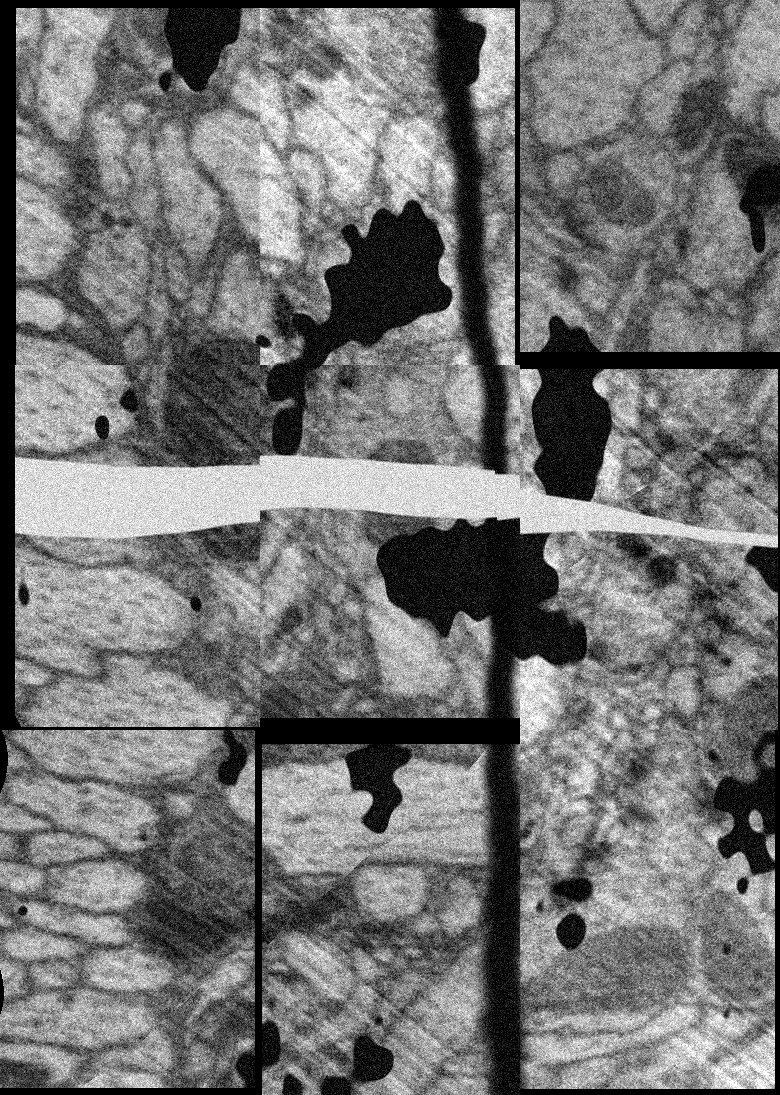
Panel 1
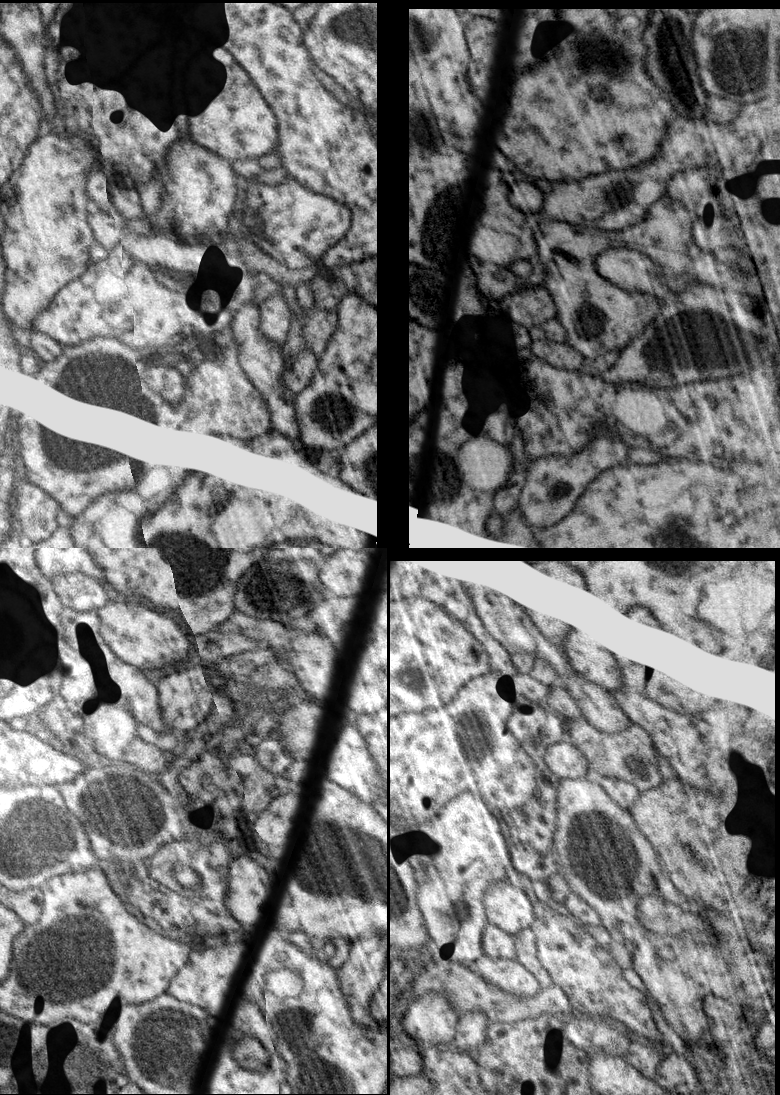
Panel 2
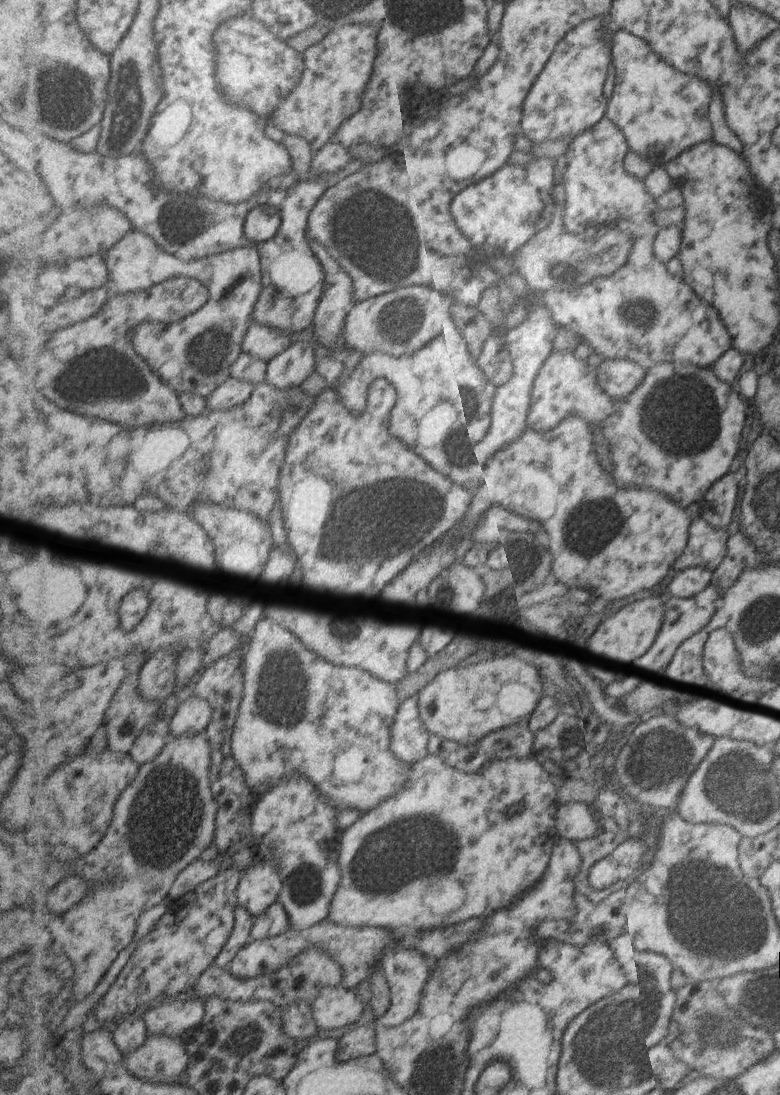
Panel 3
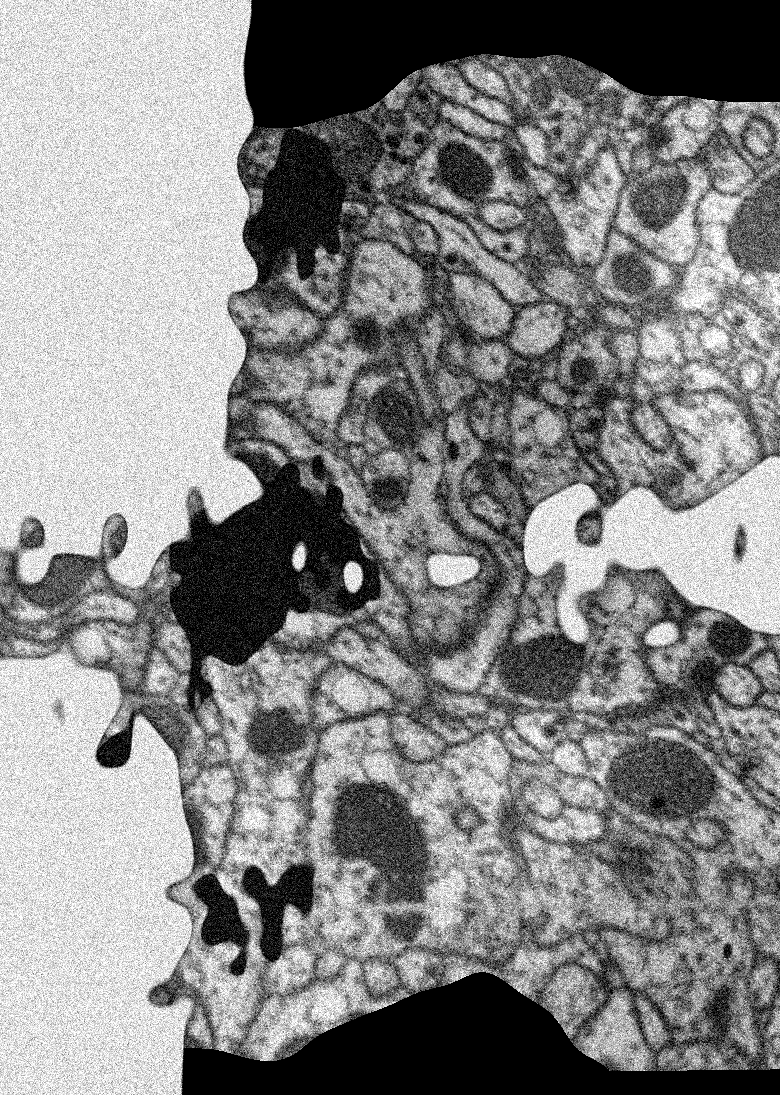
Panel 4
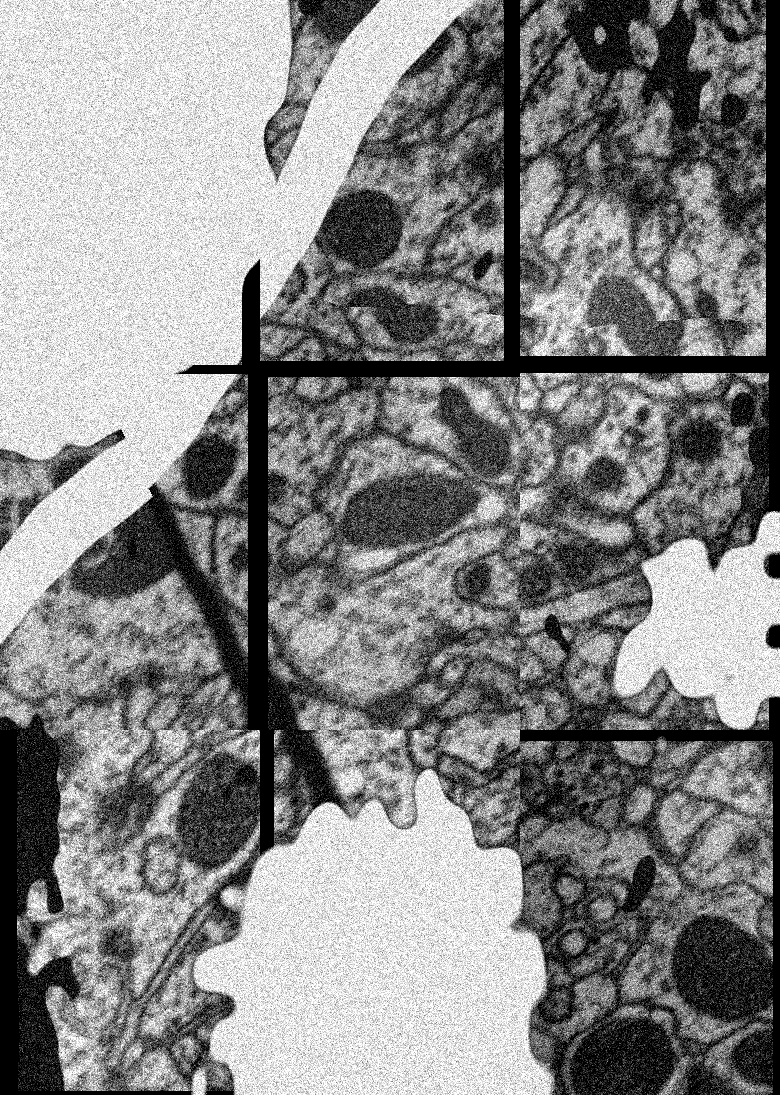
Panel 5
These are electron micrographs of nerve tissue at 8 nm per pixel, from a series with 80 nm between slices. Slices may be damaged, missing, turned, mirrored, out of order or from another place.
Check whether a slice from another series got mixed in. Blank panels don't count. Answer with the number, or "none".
1

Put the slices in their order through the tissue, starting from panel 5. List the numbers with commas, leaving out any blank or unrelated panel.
5, 4, 3, 2

